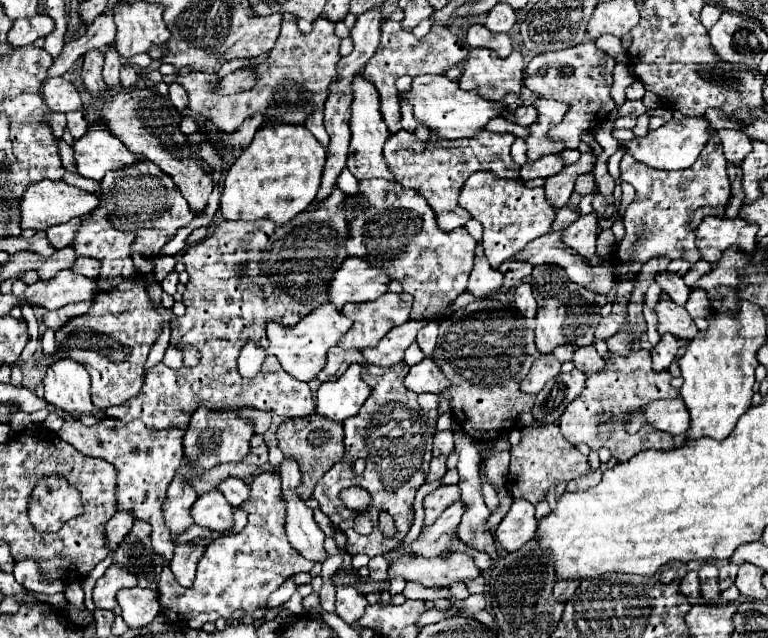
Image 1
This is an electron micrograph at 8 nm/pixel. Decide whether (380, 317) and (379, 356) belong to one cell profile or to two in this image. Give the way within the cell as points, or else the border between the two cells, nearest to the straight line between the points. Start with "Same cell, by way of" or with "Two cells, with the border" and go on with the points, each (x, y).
Two cells, with the border (361, 351), (363, 348), (377, 346), (392, 329), (396, 329), (397, 326), (401, 326), (401, 324), (408, 322), (410, 319)

